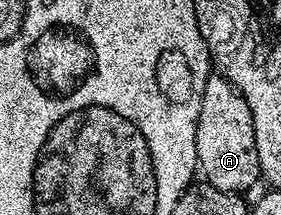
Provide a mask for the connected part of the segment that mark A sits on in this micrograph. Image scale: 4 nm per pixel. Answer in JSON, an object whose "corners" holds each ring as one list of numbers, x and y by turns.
{"corners":[[210,75,208,99,202,99,196,132,196,159,203,180,218,191,247,194,262,174,258,163,258,143,254,139,254,119,239,89,224,75]]}

